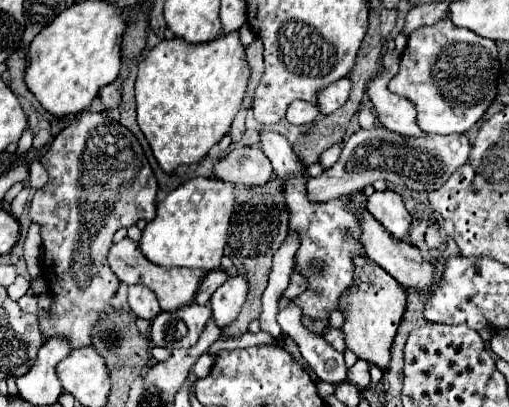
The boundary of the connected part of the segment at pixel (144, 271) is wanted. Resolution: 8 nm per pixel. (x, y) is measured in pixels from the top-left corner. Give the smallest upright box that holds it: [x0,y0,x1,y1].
[109,238,205,310]

